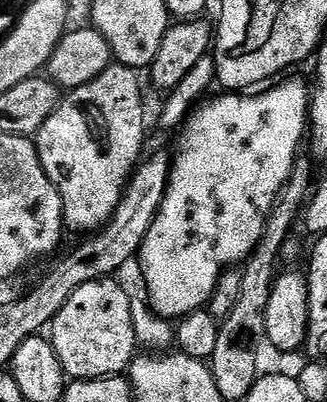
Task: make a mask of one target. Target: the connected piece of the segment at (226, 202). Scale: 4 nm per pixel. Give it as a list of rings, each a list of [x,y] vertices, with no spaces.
[[[289,79],[286,83],[278,82],[276,85],[278,87],[270,86],[268,89],[261,89],[258,90],[256,93],[221,93],[225,95],[221,95],[218,99],[213,99],[208,103],[208,101],[202,102],[200,106],[196,108],[190,114],[189,118],[185,120],[183,126],[180,128],[179,134],[181,134],[181,140],[177,143],[177,152],[172,152],[171,155],[171,166],[169,168],[169,184],[167,185],[167,189],[165,190],[165,200],[163,201],[163,205],[159,209],[159,213],[155,217],[155,221],[151,225],[151,229],[147,233],[147,237],[143,241],[143,245],[141,246],[141,250],[139,252],[139,260],[142,265],[143,269],[143,276],[146,277],[146,293],[147,293],[147,300],[149,305],[153,308],[153,310],[157,313],[157,315],[161,316],[162,319],[168,321],[177,321],[180,320],[182,315],[190,315],[192,311],[199,311],[202,310],[208,304],[210,297],[213,295],[213,290],[216,287],[216,283],[220,279],[221,272],[224,271],[226,268],[235,267],[241,264],[244,264],[245,260],[248,259],[251,252],[255,249],[255,245],[259,245],[259,241],[263,237],[263,229],[267,225],[267,216],[271,213],[271,209],[273,208],[273,202],[277,200],[277,194],[281,192],[283,189],[283,185],[286,181],[291,177],[291,169],[294,165],[297,164],[299,158],[299,152],[297,150],[300,149],[301,143],[303,147],[303,140],[306,138],[307,135],[307,128],[310,125],[310,117],[309,117],[309,105],[311,102],[311,87],[304,83],[301,79]]]

